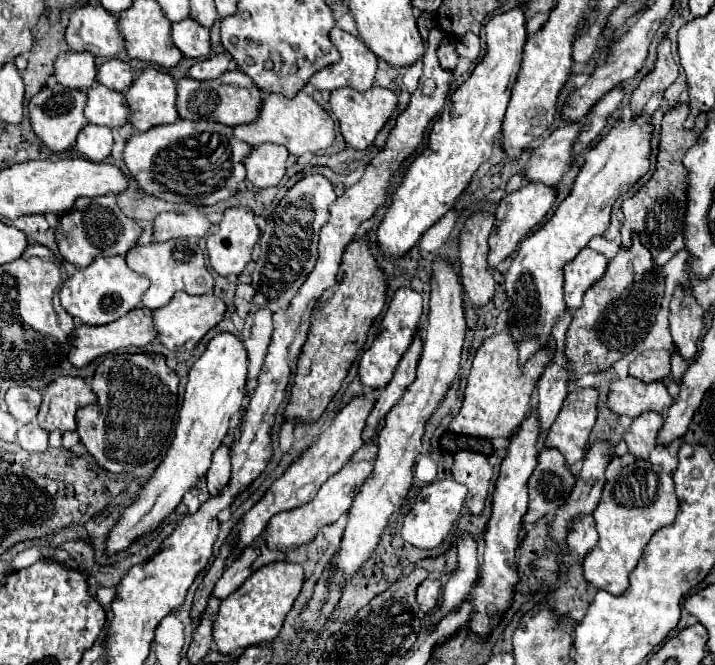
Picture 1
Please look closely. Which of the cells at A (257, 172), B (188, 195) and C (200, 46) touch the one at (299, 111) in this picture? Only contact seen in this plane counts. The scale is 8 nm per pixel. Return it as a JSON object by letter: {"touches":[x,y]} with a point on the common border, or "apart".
{"A":{"touches":[273,143]},"B":{"touches":[240,139]},"C":"apart"}

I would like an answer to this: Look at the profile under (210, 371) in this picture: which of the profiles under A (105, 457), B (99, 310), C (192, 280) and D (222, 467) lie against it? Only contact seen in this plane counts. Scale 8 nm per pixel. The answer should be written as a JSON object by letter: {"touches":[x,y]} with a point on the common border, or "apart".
{"A":{"touches":[173,430]},"B":"apart","C":"apart","D":{"touches":[211,459]}}

